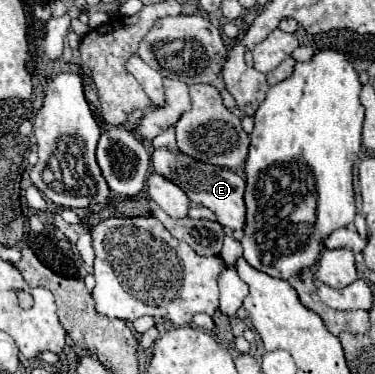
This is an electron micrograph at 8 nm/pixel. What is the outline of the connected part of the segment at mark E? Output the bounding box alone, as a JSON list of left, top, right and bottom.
[151,148,245,230]

